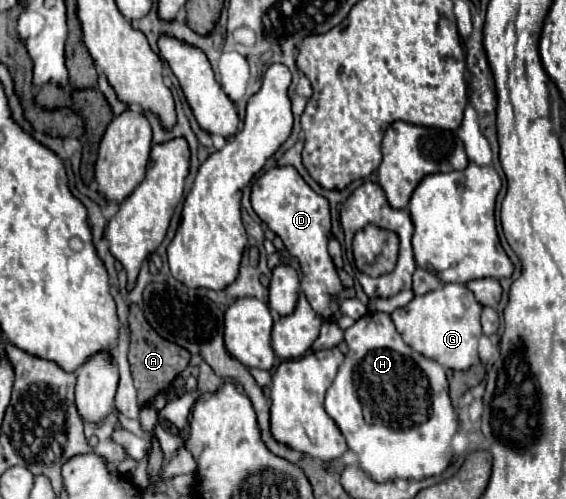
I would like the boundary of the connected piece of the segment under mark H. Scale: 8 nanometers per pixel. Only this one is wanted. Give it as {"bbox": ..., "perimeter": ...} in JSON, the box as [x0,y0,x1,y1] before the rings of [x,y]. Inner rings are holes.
{"bbox":[324,312,458,482],"perimeter":[[[368,312],[358,318],[344,332],[344,340],[348,344],[348,354],[334,384],[326,392],[324,406],[342,430],[348,448],[358,454],[358,466],[362,466],[370,478],[378,478],[378,482],[394,478],[422,480],[442,474],[452,460],[452,436],[458,432],[458,418],[448,396],[444,368],[404,344],[390,314],[384,312]]]}

